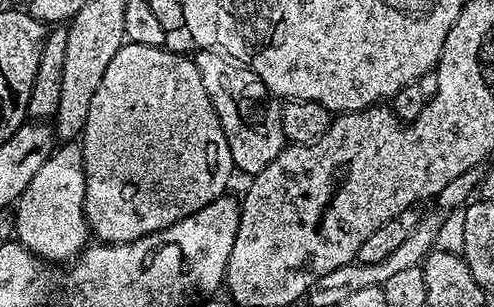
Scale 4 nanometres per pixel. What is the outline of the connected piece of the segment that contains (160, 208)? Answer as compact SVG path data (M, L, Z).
M128 42L123 45L116 56L107 65L98 90L90 103L89 116L86 118L82 133L82 149L84 151L84 175L86 176L86 196L84 197L84 215L88 221L89 231L96 234L101 243L133 242L142 236L150 236L162 228L170 228L178 220L206 208L206 204L221 197L234 175L232 157L226 136L222 132L222 124L210 104L210 96L206 96L206 88L202 84L202 76L198 76L198 68L191 57L183 58L180 54L171 54L164 46L148 47Z

